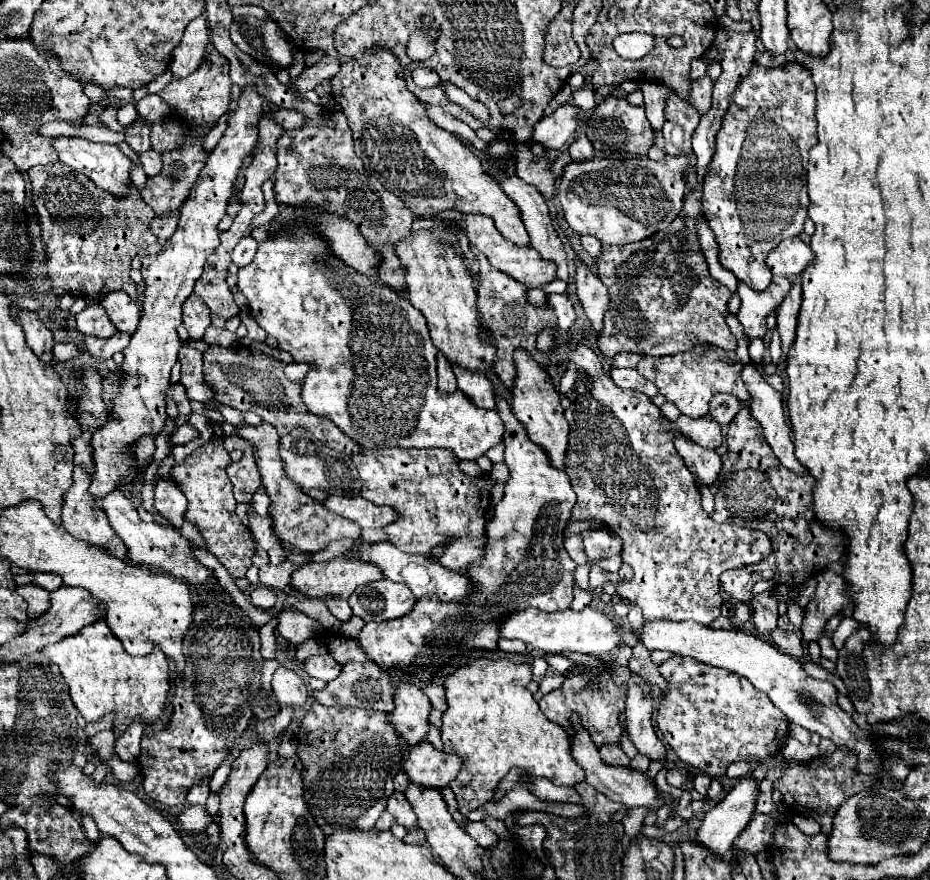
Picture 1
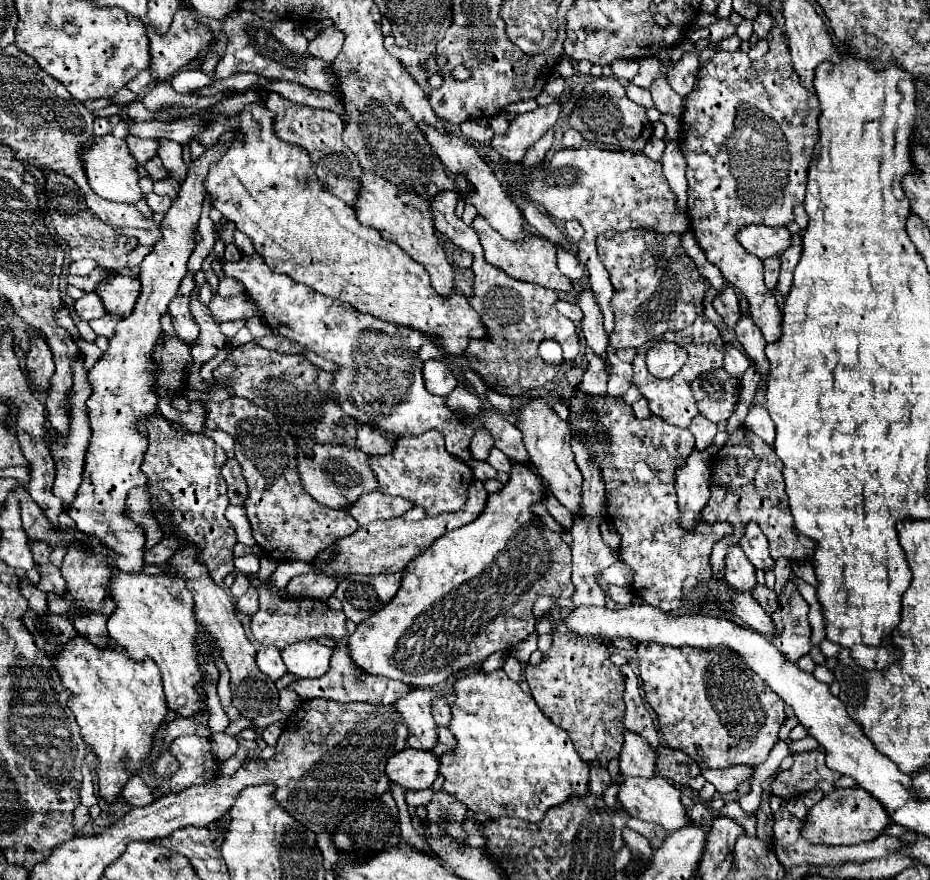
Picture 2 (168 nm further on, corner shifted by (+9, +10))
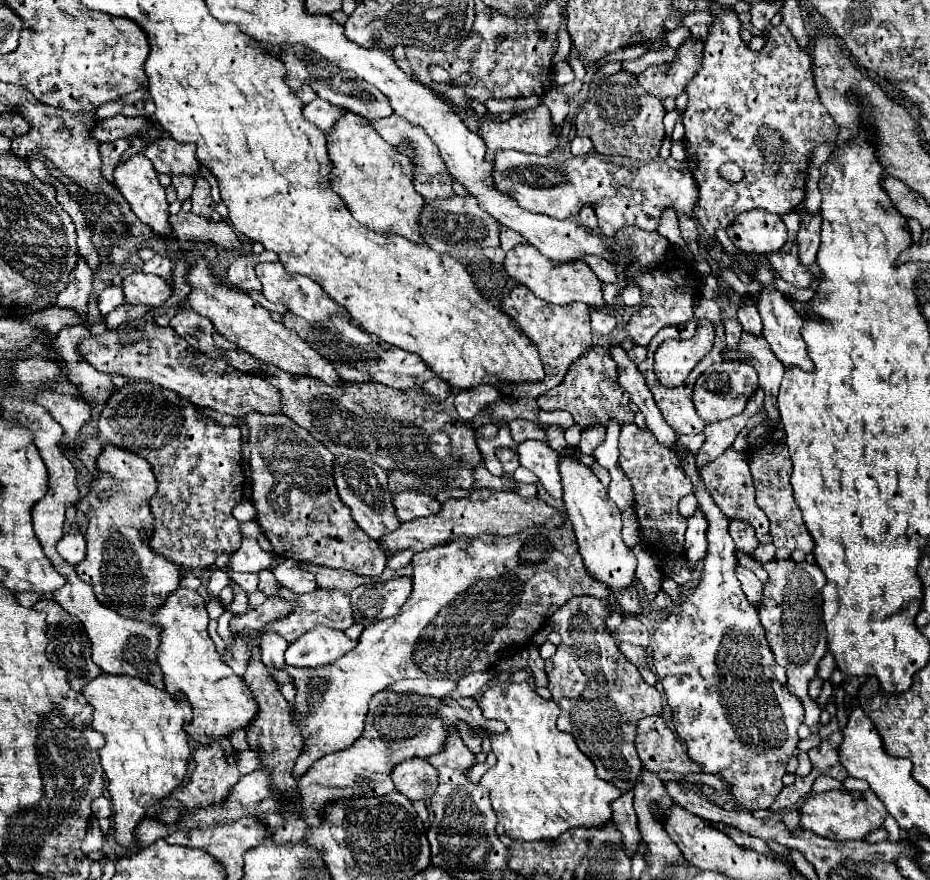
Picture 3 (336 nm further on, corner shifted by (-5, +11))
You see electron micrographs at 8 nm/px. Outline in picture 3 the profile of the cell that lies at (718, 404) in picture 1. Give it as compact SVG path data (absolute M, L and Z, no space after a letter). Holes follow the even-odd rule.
M720 362L714 366L708 366L696 380L694 384L694 408L700 418L704 418L708 424L710 422L720 422L728 420L736 414L740 414L748 402L748 398L756 392L758 388L758 376L754 374L752 366L746 366L744 362Z

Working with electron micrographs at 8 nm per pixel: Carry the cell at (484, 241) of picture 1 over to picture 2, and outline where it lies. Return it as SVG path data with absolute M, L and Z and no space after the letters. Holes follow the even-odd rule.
M476 215L476 219L472 221L472 227L480 237L480 243L482 243L484 253L486 253L486 261L490 265L502 269L504 273L508 273L510 277L516 277L520 281L536 283L536 285L542 285L548 289L558 289L558 291L570 291L572 289L570 279L566 279L560 273L560 269L556 267L556 247L548 239L544 239L536 233L528 233L528 235L524 235L522 241L510 241L510 239L502 237L498 231L494 231L488 225L488 221L480 215Z

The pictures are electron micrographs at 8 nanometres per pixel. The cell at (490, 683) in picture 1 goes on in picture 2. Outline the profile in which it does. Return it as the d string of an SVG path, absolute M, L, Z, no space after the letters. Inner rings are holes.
M474 669L454 683L452 721L448 723L450 733L456 737L454 753L446 753L440 759L440 773L444 775L442 789L462 801L476 813L486 813L490 819L518 817L536 823L544 813L568 799L568 795L582 795L588 791L588 763L580 759L566 731L556 727L524 693L518 683L510 681L504 669L484 673Z

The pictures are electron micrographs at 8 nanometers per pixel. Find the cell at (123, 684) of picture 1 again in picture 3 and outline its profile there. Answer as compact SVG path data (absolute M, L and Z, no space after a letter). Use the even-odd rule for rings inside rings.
M102 674L88 682L82 694L94 706L92 728L106 738L98 754L108 778L106 790L112 798L114 840L118 846L136 852L136 828L148 804L170 796L186 778L190 746L184 724L192 718L190 706L186 700L174 702L166 690L158 690L140 678L112 674Z

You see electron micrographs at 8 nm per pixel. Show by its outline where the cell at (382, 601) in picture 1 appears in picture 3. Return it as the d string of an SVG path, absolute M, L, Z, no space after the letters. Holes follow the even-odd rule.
M394 578L388 582L372 582L352 590L354 622L362 626L376 624L396 616L410 596L412 578Z

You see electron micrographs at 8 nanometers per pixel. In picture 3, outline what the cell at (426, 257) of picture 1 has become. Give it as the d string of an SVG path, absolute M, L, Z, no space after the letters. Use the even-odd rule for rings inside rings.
M346 112L338 122L324 132L326 136L326 148L328 148L328 160L332 164L330 170L330 186L332 190L344 200L350 214L362 222L364 226L370 226L370 230L380 234L398 234L404 238L410 238L412 242L424 244L424 238L420 236L418 220L420 220L420 208L424 204L424 198L414 190L412 174L414 166L406 154L398 152L394 146L382 142L378 132L362 118L358 118L354 112Z

